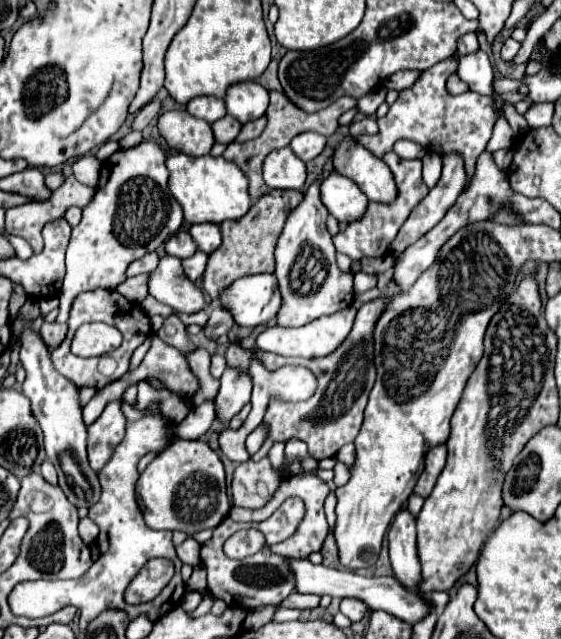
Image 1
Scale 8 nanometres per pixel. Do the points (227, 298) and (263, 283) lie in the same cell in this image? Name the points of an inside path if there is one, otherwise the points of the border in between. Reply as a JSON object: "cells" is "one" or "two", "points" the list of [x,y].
{"cells":"one","points":[[243,296]]}

